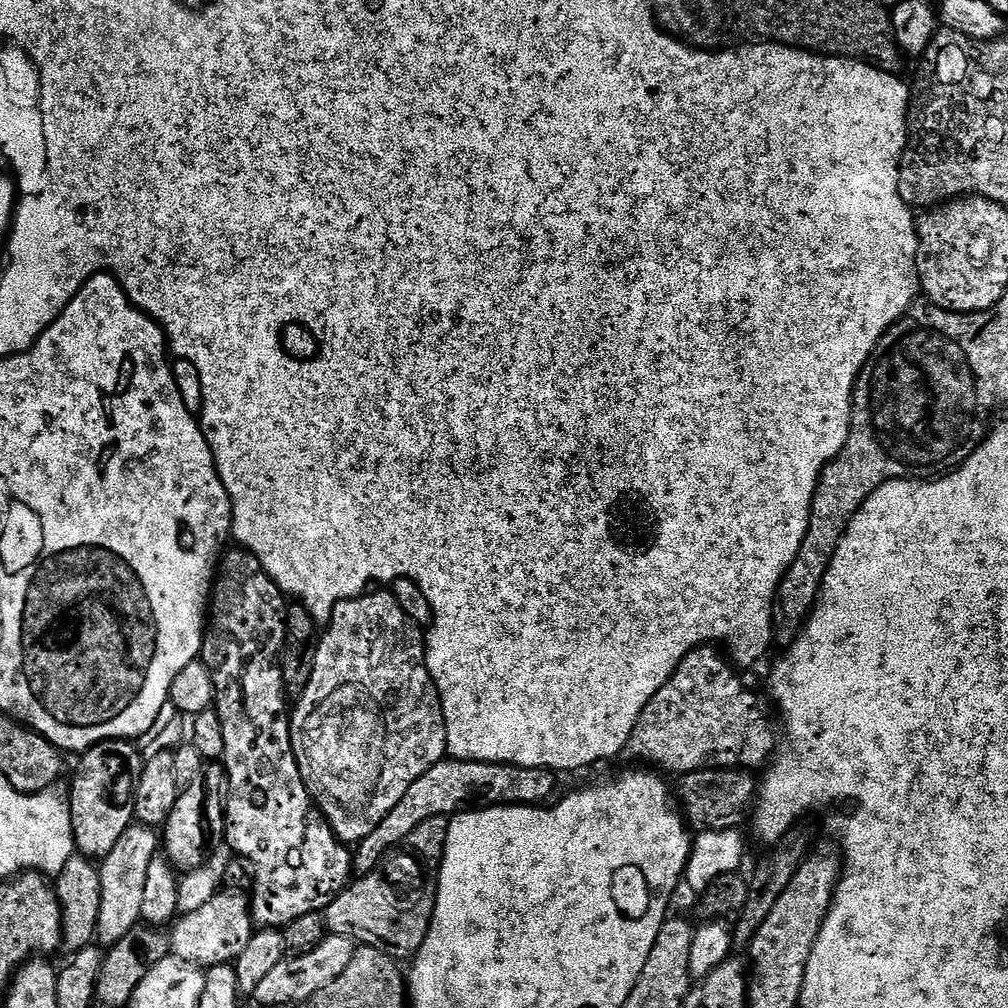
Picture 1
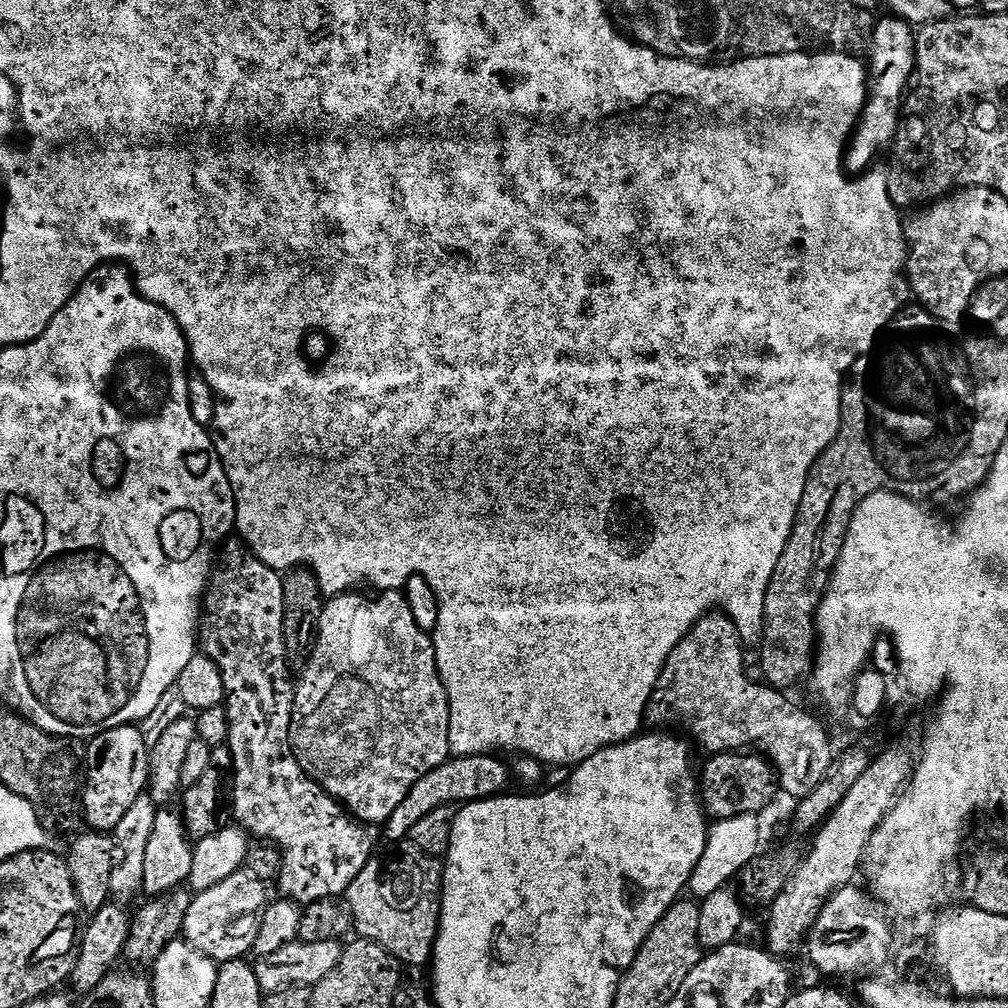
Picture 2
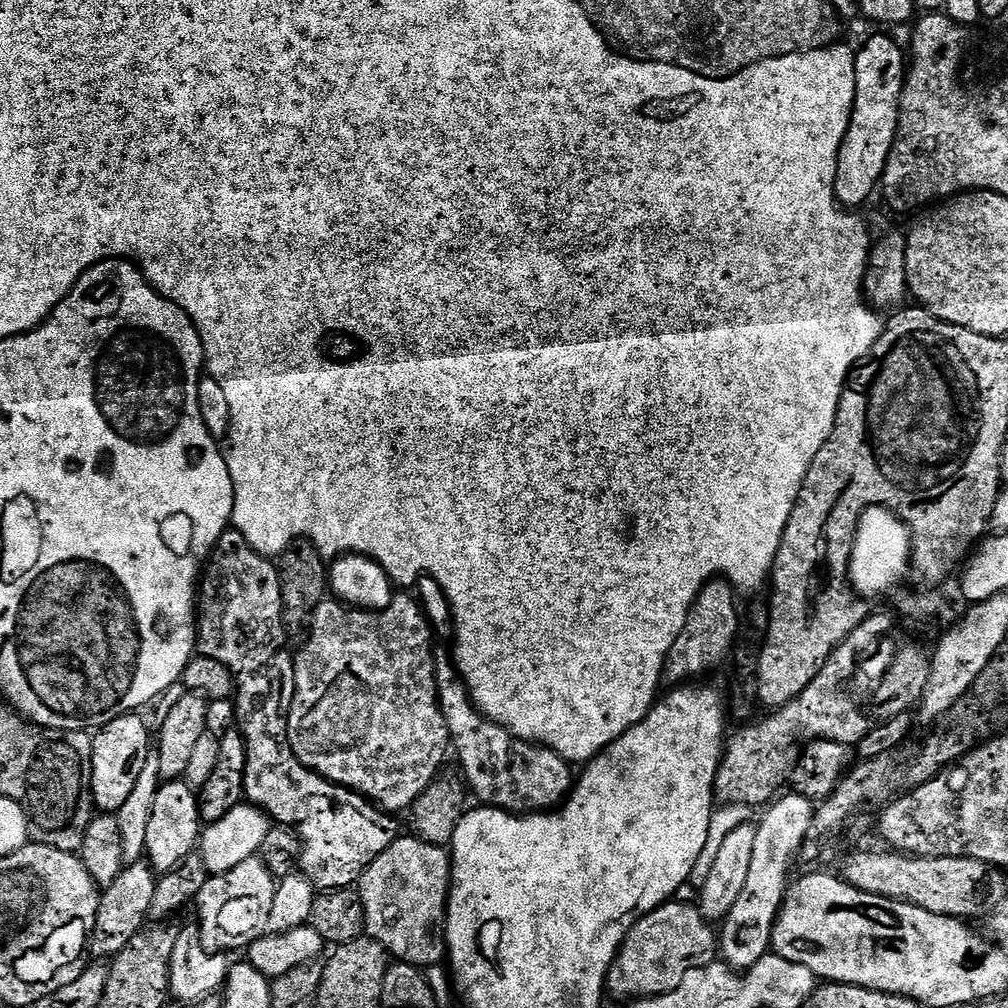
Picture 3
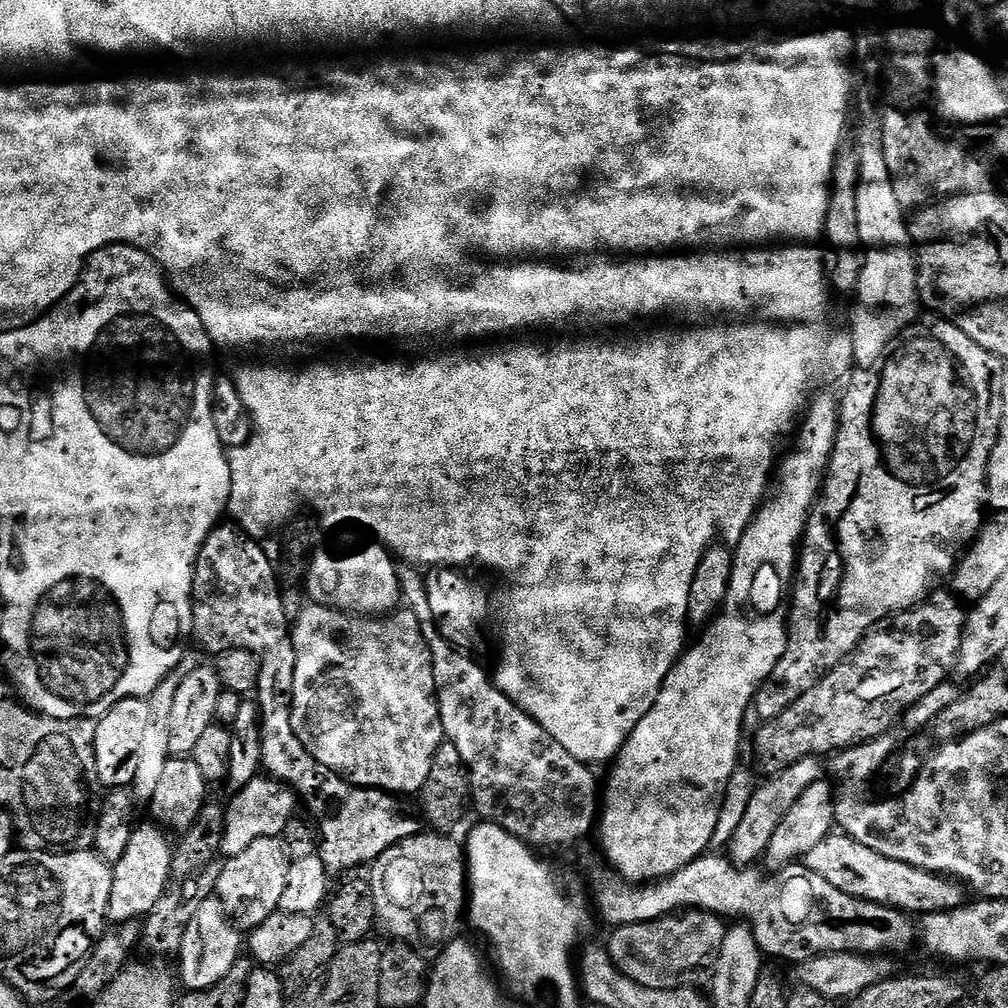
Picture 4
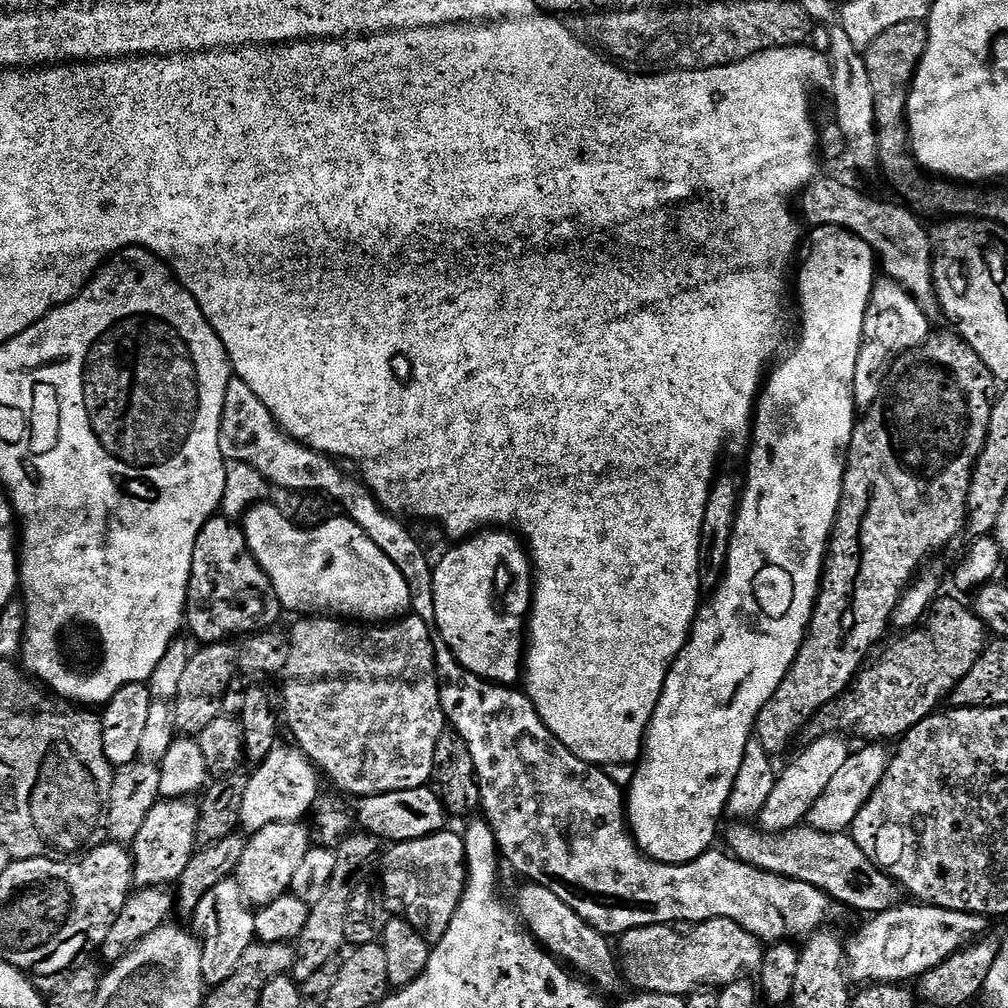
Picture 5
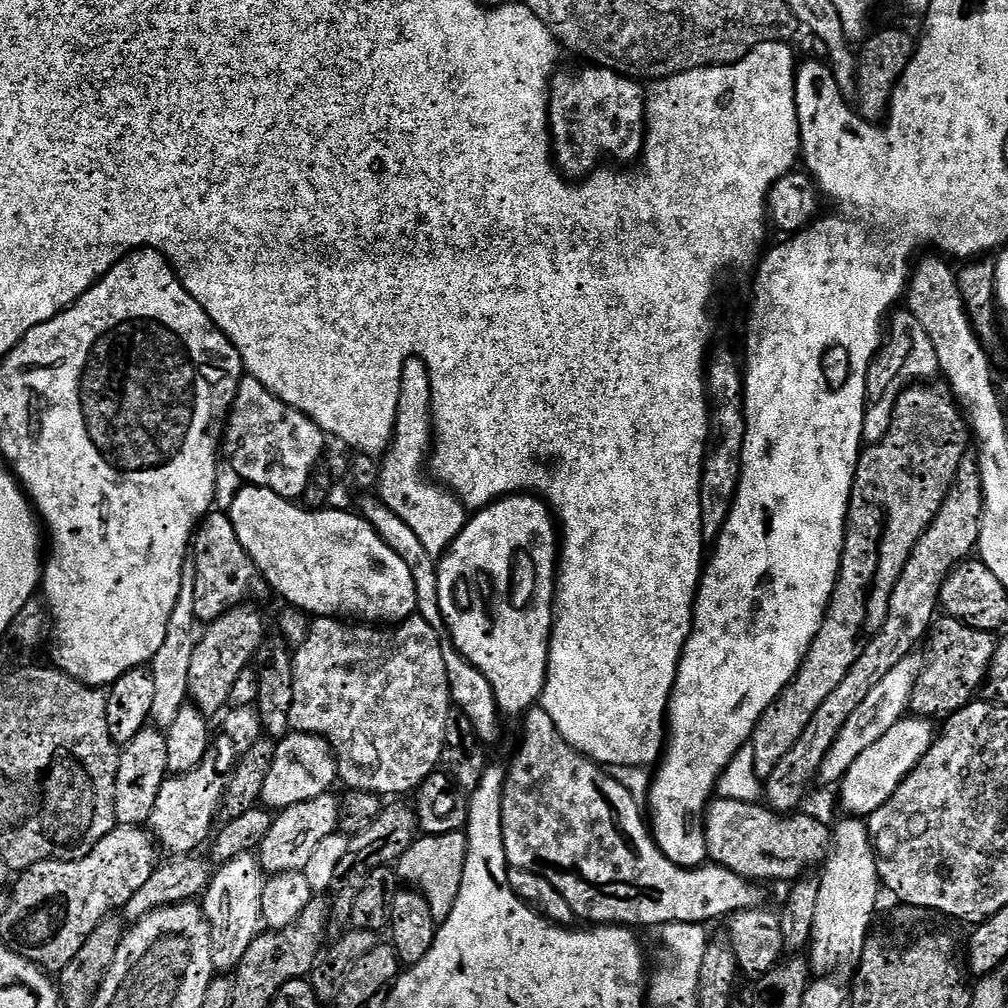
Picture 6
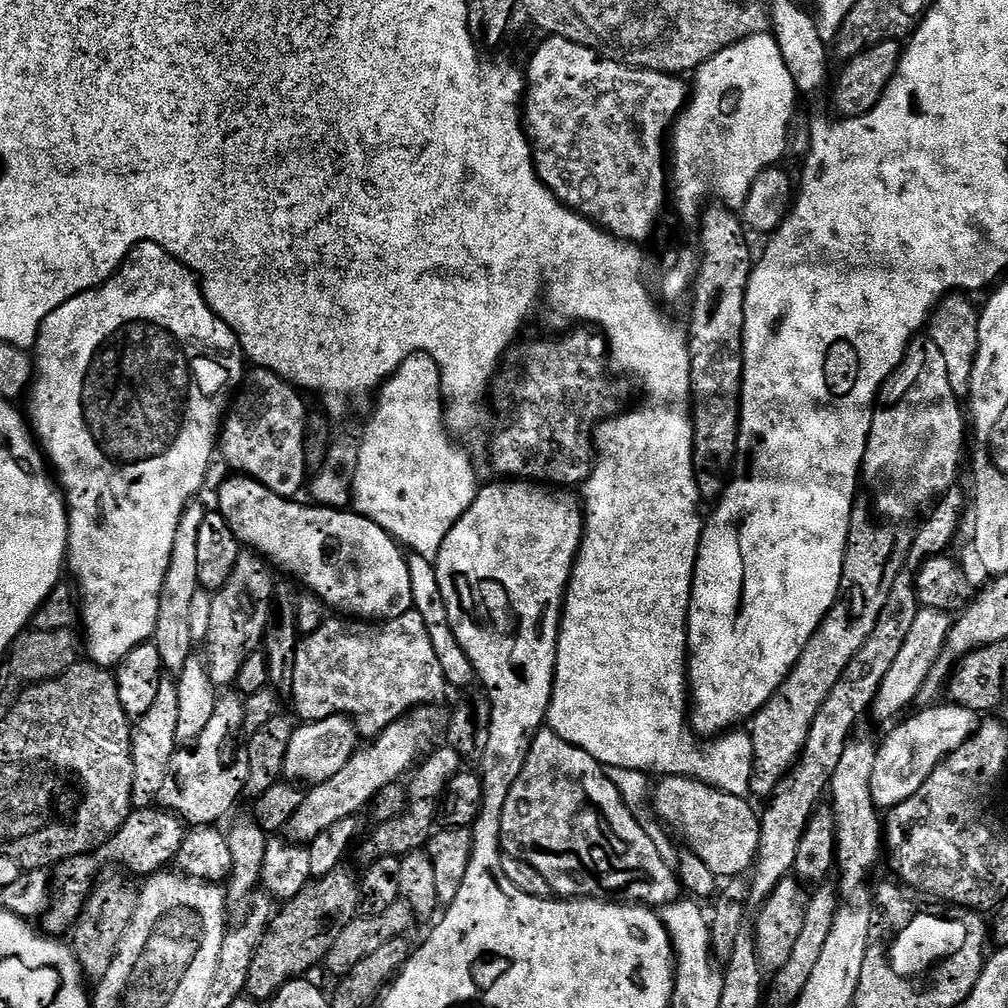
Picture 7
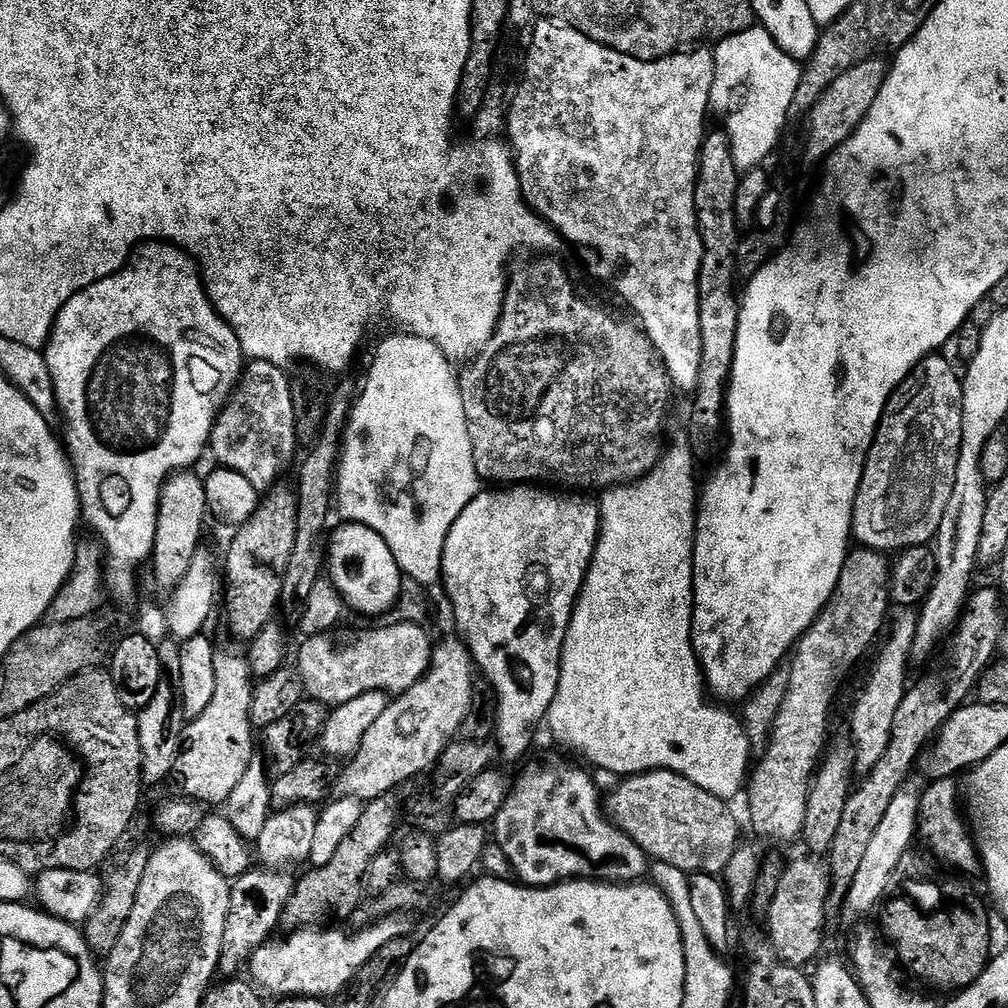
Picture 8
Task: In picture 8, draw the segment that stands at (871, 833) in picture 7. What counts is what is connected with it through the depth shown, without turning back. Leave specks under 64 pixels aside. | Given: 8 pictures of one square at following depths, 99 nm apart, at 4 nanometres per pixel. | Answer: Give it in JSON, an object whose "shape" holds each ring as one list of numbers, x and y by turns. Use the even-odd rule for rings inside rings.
{"shape":[[900,610,891,621,882,643,879,645,880,653,876,656,876,665,872,668,872,677,868,680,868,686,860,696,860,701,852,708,852,733,850,739,856,753,855,771,866,774,878,766,882,754,886,754,886,746,890,746,892,727,894,726,894,714,898,714,898,706,902,706,902,698,910,687,908,680,908,664,914,646,914,634,916,633,917,613,912,610]]}

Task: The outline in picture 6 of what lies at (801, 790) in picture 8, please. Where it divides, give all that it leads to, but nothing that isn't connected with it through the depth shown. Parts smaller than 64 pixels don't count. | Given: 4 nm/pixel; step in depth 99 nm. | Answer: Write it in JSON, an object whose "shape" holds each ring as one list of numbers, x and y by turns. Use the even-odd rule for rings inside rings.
{"shape":[[920,382,899,393,884,437,861,451,844,525,840,573,824,621,796,676,752,731,754,770,761,778,774,774,774,766,798,742,810,718,814,718,814,710,846,678,864,645,886,622,890,594,918,538,922,538,942,502,946,502,958,466,965,463,969,423,948,384,936,383],[920,472,924,480,920,480]]}

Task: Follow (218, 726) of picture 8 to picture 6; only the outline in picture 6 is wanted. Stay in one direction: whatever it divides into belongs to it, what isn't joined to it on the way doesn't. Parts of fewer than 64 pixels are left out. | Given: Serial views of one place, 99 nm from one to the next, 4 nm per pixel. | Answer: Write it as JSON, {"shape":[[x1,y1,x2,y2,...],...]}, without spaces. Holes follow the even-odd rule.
{"shape":[[205,762,189,772,169,775,164,781,162,790,158,790,154,814,150,814,147,827,157,845,168,851,169,857,195,853,203,844,205,847,209,843,218,820,225,783,225,773,220,773,211,762]]}

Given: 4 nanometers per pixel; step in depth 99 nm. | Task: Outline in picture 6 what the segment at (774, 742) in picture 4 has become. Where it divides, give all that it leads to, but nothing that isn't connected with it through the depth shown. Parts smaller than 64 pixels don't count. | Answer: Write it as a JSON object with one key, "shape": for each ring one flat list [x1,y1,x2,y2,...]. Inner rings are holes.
{"shape":[[955,618,937,619,926,637,928,657,925,655,922,660,920,677,914,686,910,703,911,711,920,718,933,718,932,716,947,718,958,710,962,710,968,704,973,703,977,699,978,693,983,689,985,680,988,678,988,667,994,658,996,642,997,637,991,632,974,630]]}

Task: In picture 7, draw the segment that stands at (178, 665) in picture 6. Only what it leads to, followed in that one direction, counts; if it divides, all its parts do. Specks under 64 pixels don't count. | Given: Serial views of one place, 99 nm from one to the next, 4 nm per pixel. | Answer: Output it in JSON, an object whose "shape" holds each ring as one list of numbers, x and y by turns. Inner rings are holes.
{"shape":[[193,502,184,509,182,522,178,522,178,534,174,534,174,552,170,554,170,566,162,582,162,594,158,602,158,626,154,643,160,655,160,666,165,673,178,674,182,666,194,654,192,638,192,607,196,593,201,591,198,582,198,530,204,521,205,505]]}

